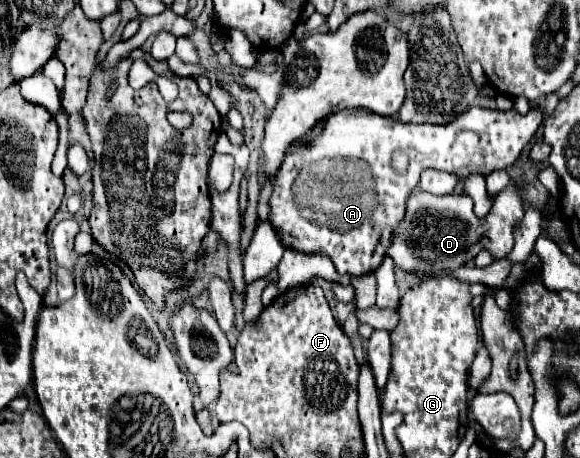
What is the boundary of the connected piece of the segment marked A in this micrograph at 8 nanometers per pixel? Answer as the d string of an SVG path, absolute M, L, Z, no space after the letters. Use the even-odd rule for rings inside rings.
M357 108L357 110L341 110L339 114L333 114L331 118L327 118L327 122L323 122L323 126L319 126L319 130L315 130L315 134L311 134L311 140L307 146L291 146L291 150L287 150L285 154L285 160L281 164L281 170L273 182L273 194L271 194L271 212L273 212L273 226L281 238L281 242L285 244L285 248L293 248L293 250L303 250L305 254L313 254L315 250L323 250L331 262L335 264L337 272L339 274L367 274L367 270L375 270L383 256L385 256L385 250L391 242L391 230L403 220L403 210L405 210L405 202L409 198L409 194L415 190L417 182L419 182L419 174L425 170L425 168L435 168L435 170L445 170L445 172L451 172L451 174L457 174L457 176L471 176L471 174L481 174L481 176L487 176L491 174L493 170L501 170L501 168L509 168L521 154L521 150L529 144L531 136L537 132L539 124L543 120L543 110L541 108L531 108L527 114L519 114L515 108L507 110L507 112L501 112L501 110L485 110L485 108L471 108L471 110L465 110L463 114L459 114L455 120L451 120L449 124L443 124L443 126L435 126L435 124L403 124L403 122L397 122L395 118L387 118L387 116L379 116L379 114L371 114L369 110L363 110L363 108ZM401 150L407 154L407 168L403 172L397 172L393 168L393 154Z

